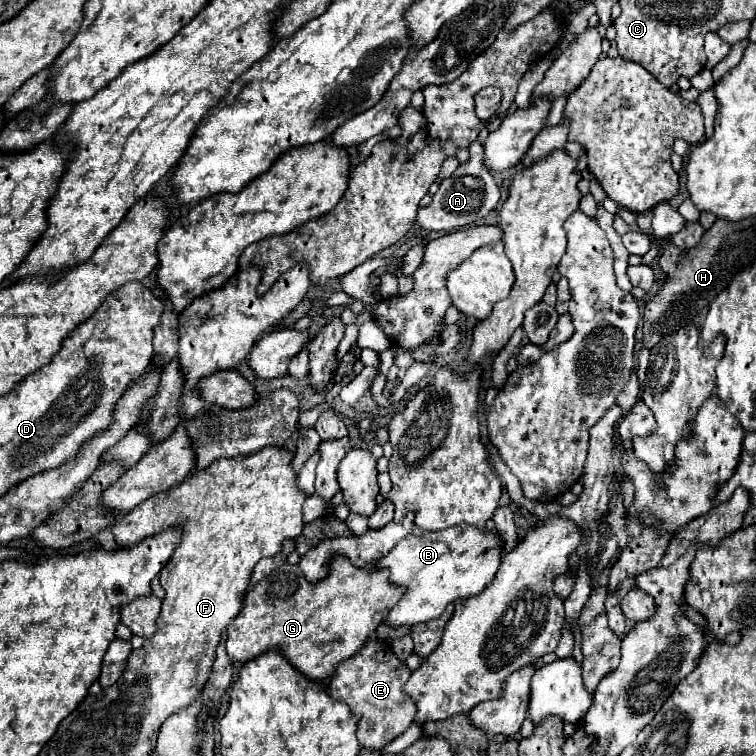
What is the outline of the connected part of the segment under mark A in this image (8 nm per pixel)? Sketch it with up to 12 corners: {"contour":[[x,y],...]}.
{"contour":[[483,146],[439,184],[415,224],[449,232],[485,218],[499,188]]}

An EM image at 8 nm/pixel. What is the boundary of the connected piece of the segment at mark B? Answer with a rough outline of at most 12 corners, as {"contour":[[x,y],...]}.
{"contour":[[497,532],[413,534],[377,568],[405,588],[385,626],[435,620],[479,594],[501,558]]}

